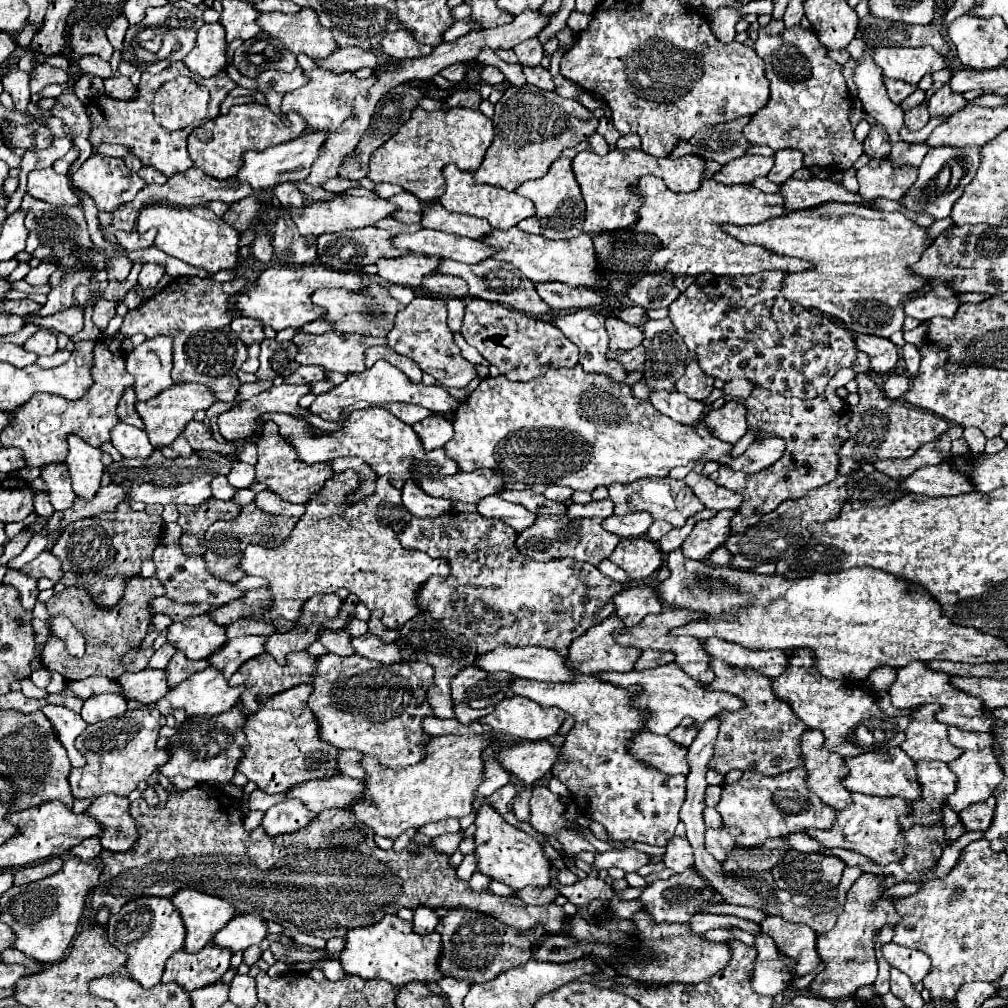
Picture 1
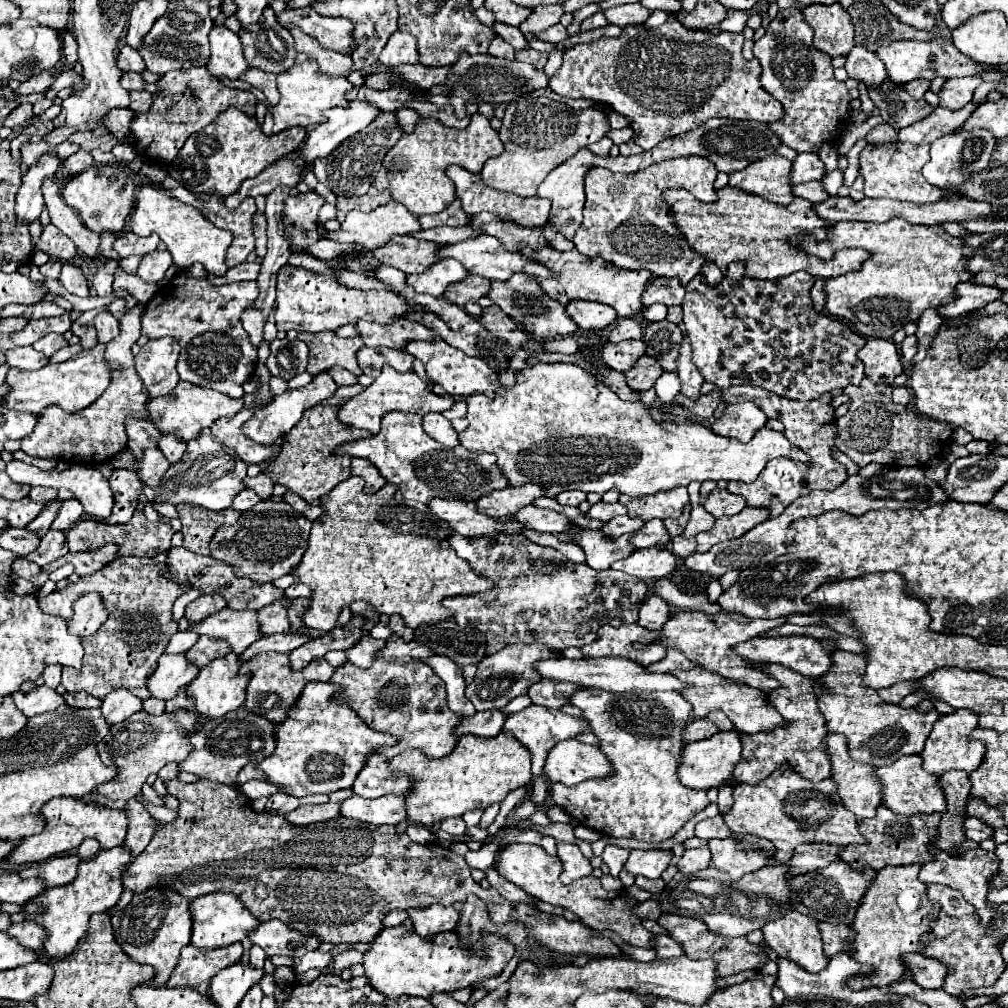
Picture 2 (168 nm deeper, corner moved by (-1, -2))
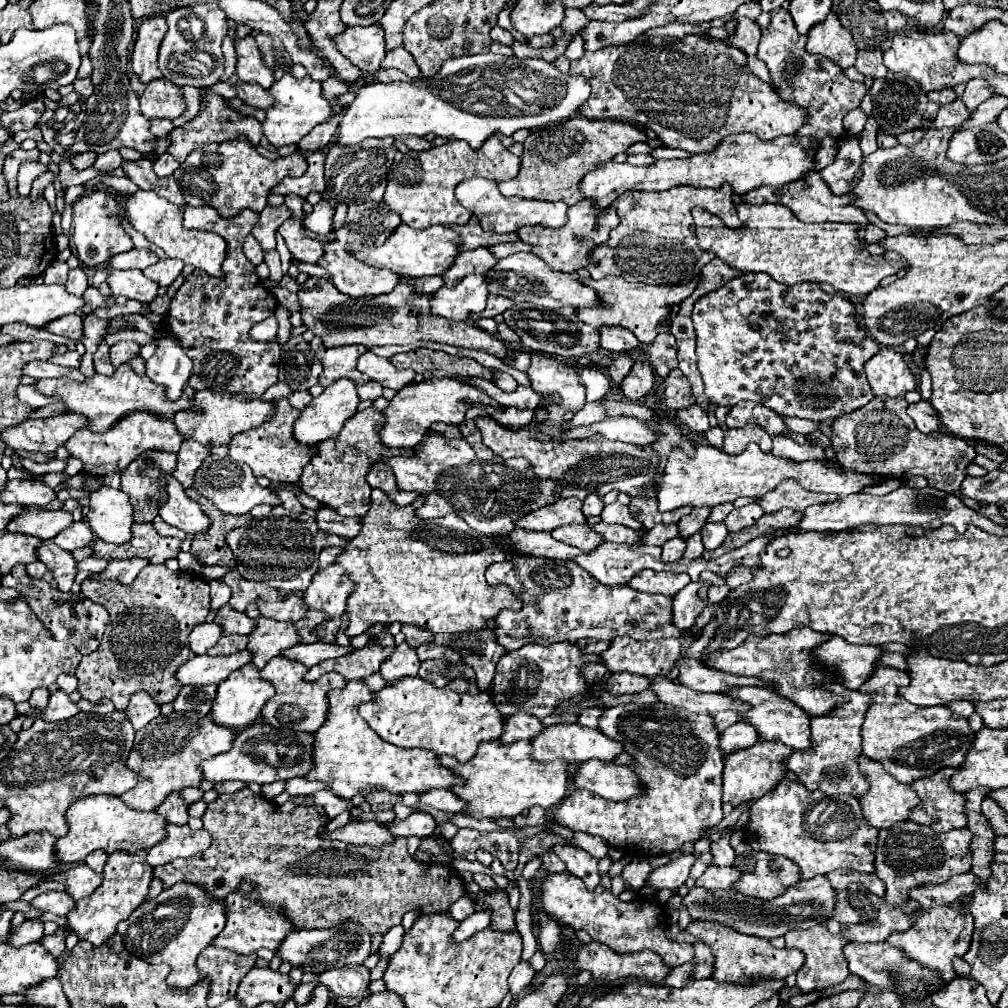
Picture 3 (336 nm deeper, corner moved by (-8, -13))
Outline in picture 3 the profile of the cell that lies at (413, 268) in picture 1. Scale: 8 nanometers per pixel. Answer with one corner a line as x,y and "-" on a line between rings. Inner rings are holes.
483,274
465,276
455,288
439,288
433,292
429,306
433,314
451,318
451,320
467,320
471,312
483,312
487,300
487,282

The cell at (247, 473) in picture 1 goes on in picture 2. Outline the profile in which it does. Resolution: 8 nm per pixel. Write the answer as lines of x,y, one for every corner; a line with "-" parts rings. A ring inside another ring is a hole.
258,473
256,477
246,477
246,487
254,489
262,499
270,499
272,489
274,489
274,481
266,473

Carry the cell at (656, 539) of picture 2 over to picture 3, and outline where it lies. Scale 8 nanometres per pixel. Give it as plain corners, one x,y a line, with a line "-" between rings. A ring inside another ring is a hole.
671,538
663,544
663,560
665,562
675,562
683,556
685,552
685,540
681,538

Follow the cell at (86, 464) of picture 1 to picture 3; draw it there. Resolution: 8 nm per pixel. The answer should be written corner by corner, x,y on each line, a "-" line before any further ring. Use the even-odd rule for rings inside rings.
111,486
89,492
89,526
105,542
127,542
133,526
133,508
127,494

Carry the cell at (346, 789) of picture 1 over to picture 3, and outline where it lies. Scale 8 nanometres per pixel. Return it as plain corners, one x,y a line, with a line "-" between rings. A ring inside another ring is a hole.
413,812
405,820
395,820
391,824
381,824
385,830
389,830
395,838
397,836
433,836
435,834
435,820
427,812

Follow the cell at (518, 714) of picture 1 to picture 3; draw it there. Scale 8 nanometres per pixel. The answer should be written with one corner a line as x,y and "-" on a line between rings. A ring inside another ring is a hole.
555,724
555,726
545,726
543,732
539,732
531,740
531,756
537,762
555,762
555,760
565,760
565,762
583,762
591,758
599,758
605,762
611,762
615,756
623,752
623,744
605,736
601,730
585,728
581,724

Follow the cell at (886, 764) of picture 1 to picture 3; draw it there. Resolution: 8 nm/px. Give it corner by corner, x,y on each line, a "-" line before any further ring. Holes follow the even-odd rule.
941,768
941,772
925,776
925,780
913,780
913,784
909,784
921,800
921,804
909,812
911,822
929,826
935,832
965,828
967,816
963,808
963,796
947,784
953,772
955,768

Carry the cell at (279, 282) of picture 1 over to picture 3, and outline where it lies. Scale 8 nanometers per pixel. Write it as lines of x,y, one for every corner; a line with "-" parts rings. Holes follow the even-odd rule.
309,277
298,290
301,318
305,328
311,330
315,336
319,336
329,348
347,346
347,344
363,344
371,348
371,346
385,346
385,344
413,344
417,340
433,340
433,342
461,346
461,348
477,348
497,358
511,354
497,336
491,336
477,326
445,320
443,316
433,316
429,312
429,294
427,296
415,294
413,288
405,284
405,280
399,280
397,288
389,294
367,296
367,298
345,296
337,292
337,288
329,284
329,280
318,277

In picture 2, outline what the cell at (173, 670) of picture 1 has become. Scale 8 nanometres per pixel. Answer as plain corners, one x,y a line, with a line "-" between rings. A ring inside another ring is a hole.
202,635
202,637
198,639
198,643
196,643
190,651
186,651
186,655
188,655
198,667
206,667
210,661
214,661
214,659
218,659
218,657
224,657
224,655
230,653
230,651
232,651
232,647
230,647
226,641
222,641
222,639
212,639
212,637

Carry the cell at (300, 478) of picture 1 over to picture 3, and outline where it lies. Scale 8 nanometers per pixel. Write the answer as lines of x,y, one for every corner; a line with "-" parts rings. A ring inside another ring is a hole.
365,408
345,422
345,428
341,428
337,438
315,444
315,456
303,468
299,490
333,508
341,516
363,516
371,506
371,486
365,480
369,466
385,456
413,456
413,450
387,448
381,444
375,432
375,426
381,424
381,418
383,416
379,410

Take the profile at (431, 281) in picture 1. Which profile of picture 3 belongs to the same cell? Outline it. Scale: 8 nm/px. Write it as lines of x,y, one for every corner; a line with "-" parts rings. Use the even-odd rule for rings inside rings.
489,294
489,300
487,300
487,308
481,312
481,314
477,314
477,316
469,316
473,322
479,318
479,316
483,316
483,318
495,318
497,314
503,314
507,308
511,308
513,306
513,300
509,300
509,298
503,298
503,296
495,296
495,294

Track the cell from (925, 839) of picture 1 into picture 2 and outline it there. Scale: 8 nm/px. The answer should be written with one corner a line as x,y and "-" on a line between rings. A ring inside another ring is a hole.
984,849
966,851
966,857
954,857
954,855
944,853
944,851
940,851
940,853
934,851
934,861
930,861
930,865
922,865
922,869
920,869
922,883
926,883
926,885
940,883
940,885
948,885
948,887
960,891
962,897
974,907
974,915
982,921
984,927
992,927
990,921
994,919
994,911
988,909
988,905
986,905
988,885
990,885
994,875
998,875
998,855
988,853

